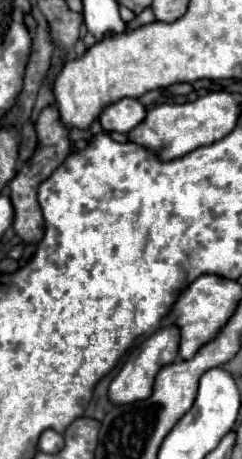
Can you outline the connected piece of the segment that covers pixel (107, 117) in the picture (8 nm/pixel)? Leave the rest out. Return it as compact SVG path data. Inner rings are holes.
M120 99L116 103L110 103L104 107L100 113L100 125L104 131L118 131L118 133L128 133L130 127L138 125L140 119L134 117L134 107L136 103L132 99Z

